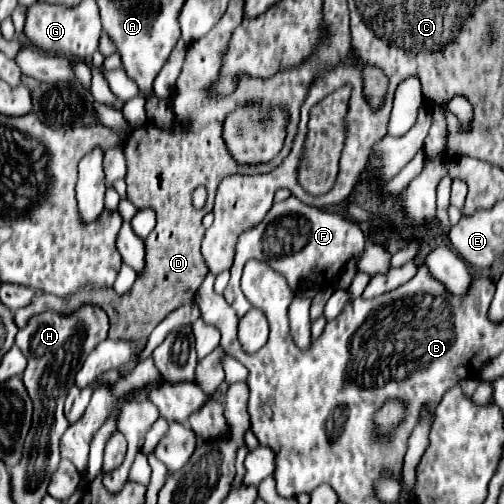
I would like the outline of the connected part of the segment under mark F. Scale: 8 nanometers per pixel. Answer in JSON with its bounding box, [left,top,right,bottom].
[224,196,366,318]

